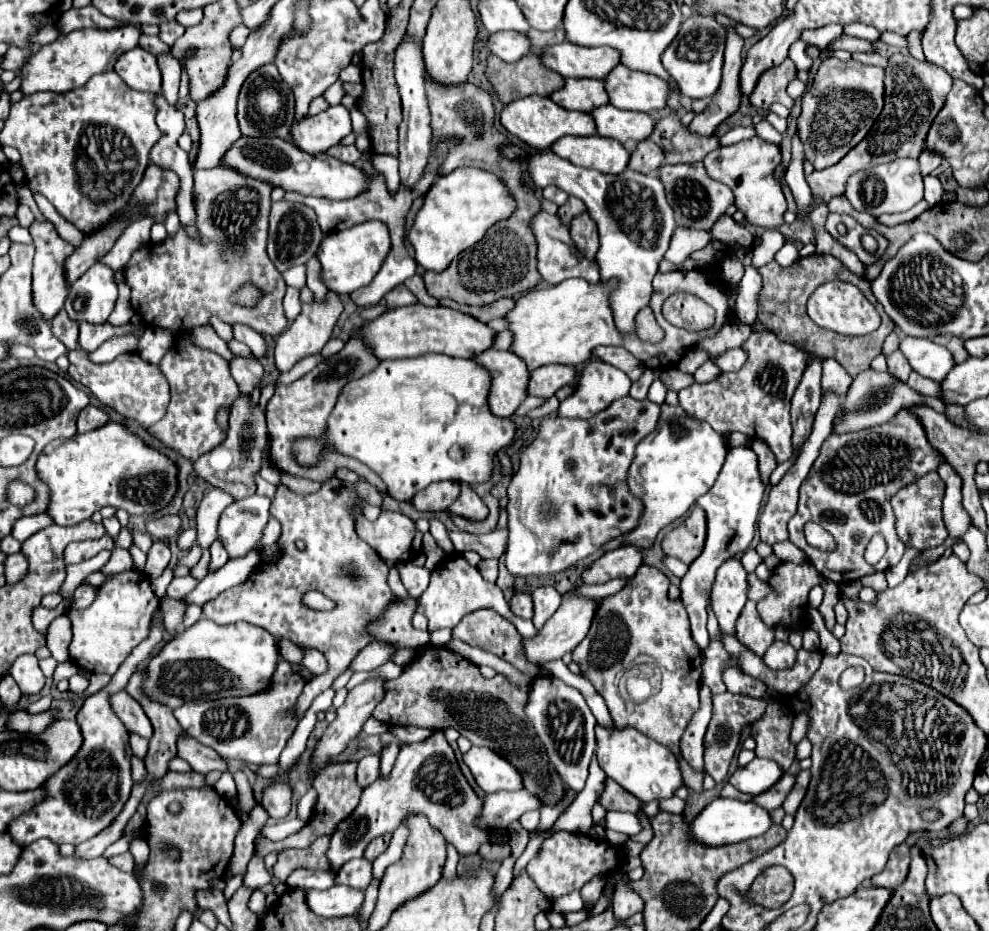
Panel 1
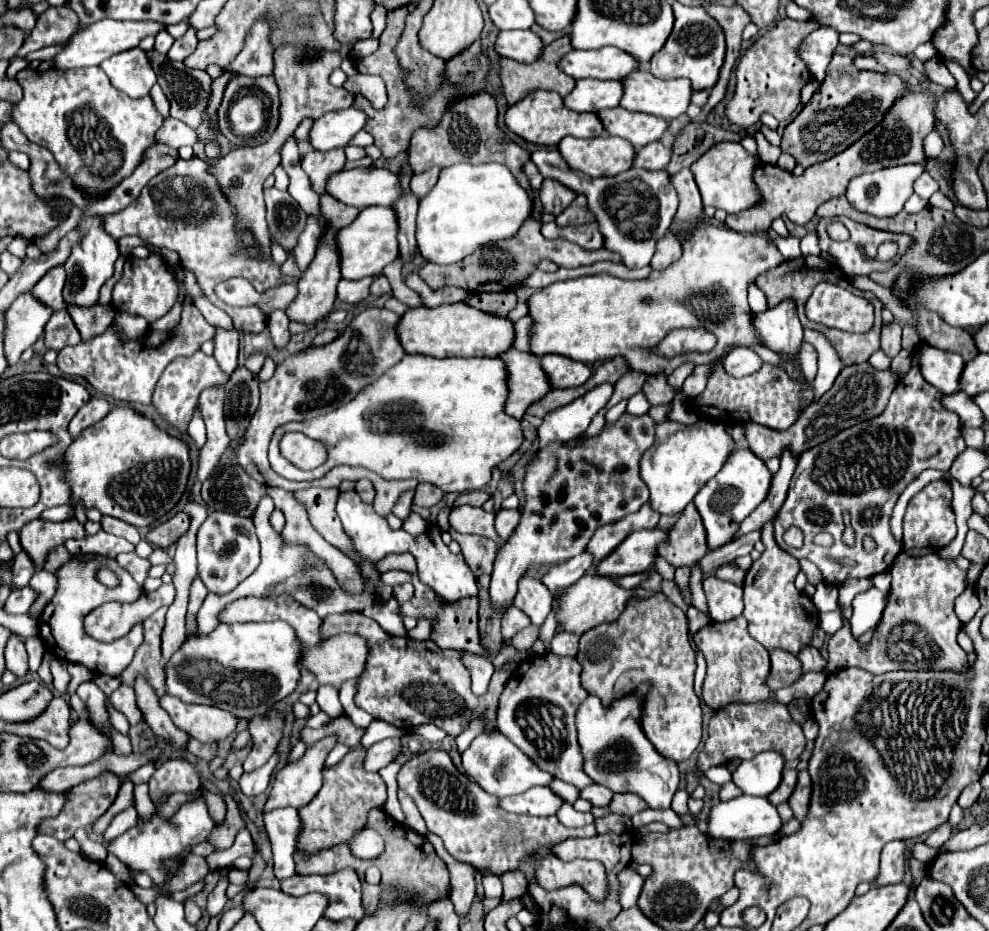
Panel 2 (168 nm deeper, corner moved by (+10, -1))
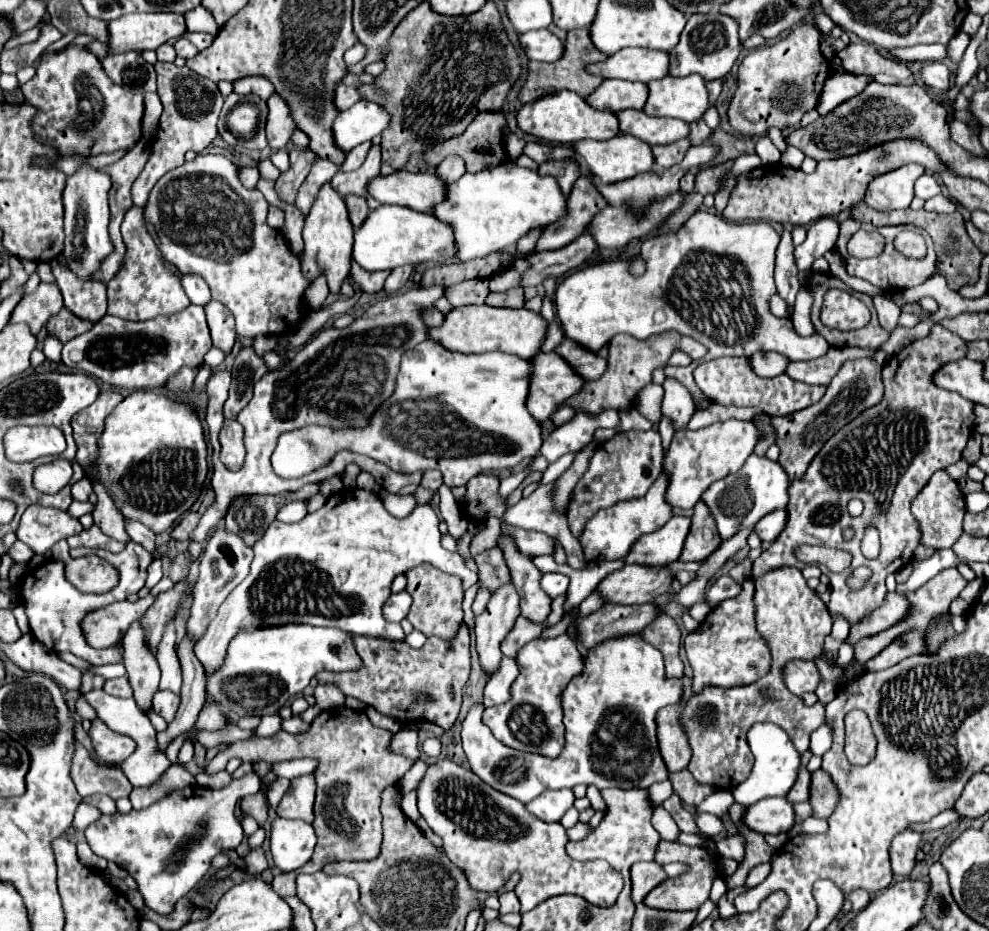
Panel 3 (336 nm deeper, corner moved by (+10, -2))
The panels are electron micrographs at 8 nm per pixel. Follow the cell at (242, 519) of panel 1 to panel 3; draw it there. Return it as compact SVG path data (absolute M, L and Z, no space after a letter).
M217 528L211 534L211 538L207 540L207 546L203 550L203 556L201 556L201 564L199 564L201 572L199 572L199 580L193 588L191 616L187 620L187 634L191 636L193 642L197 642L205 634L205 630L207 630L209 622L215 618L221 602L247 576L251 558L253 558L253 550L241 538L235 538L235 534L227 534L225 528Z

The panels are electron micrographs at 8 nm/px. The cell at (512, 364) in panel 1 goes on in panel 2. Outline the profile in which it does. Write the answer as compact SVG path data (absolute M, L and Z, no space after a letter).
M509 349L499 355L507 369L507 401L505 413L523 419L525 409L543 397L551 387L543 377L543 369L539 369L539 359L531 357L531 353L523 353L517 349Z

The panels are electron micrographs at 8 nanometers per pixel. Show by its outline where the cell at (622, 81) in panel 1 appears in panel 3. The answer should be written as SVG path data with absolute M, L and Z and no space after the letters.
M699 74L685 78L667 76L663 80L649 82L649 88L651 96L647 98L647 106L643 110L651 116L671 116L685 122L695 122L701 120L711 106L709 90Z

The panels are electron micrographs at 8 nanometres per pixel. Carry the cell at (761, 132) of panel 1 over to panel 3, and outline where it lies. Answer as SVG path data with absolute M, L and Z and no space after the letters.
M789 146L789 148L787 148L787 152L781 156L781 162L783 162L785 166L799 168L799 166L801 166L801 162L803 162L803 158L805 158L805 154L803 154L799 148Z

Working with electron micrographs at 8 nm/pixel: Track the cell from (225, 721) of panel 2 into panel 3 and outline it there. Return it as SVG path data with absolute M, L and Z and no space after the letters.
M159 690L153 696L153 710L163 716L167 722L171 722L171 718L175 718L175 712L179 708L179 696L169 692L169 690Z

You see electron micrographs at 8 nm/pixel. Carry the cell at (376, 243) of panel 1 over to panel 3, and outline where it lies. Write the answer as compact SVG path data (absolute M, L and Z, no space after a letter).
M379 206L369 214L365 224L355 230L353 260L365 270L393 270L395 266L417 266L425 262L447 264L455 258L455 238L447 222L433 218L431 214L419 214L403 206Z

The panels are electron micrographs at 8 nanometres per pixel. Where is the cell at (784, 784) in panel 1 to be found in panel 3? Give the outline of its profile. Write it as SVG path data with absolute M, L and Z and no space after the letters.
M801 766L799 778L797 778L795 786L789 790L787 800L793 802L793 804L795 804L795 802L805 802L805 800L809 800L809 784L811 784L811 772L809 772L805 766Z

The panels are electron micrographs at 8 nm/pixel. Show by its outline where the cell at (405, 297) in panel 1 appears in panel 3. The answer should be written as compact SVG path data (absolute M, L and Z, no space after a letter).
M351 262L351 276L355 278L357 286L363 290L363 292L369 292L369 294L375 294L379 290L383 290L383 284L389 276L387 270L377 270L377 272L367 272L363 268L359 268L357 262Z

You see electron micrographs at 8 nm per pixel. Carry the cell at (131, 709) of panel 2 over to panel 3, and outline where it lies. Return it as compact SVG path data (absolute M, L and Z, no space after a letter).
M123 676L123 678L113 678L113 680L107 680L103 690L107 694L113 694L113 696L119 696L119 698L131 698L133 696L133 690L131 690L131 684L129 680Z

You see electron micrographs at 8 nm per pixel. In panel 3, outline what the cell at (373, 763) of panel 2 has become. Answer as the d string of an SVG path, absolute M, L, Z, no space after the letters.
M401 730L393 736L391 740L391 750L395 754L403 754L407 758L419 758L421 748L419 748L419 732L417 730Z

